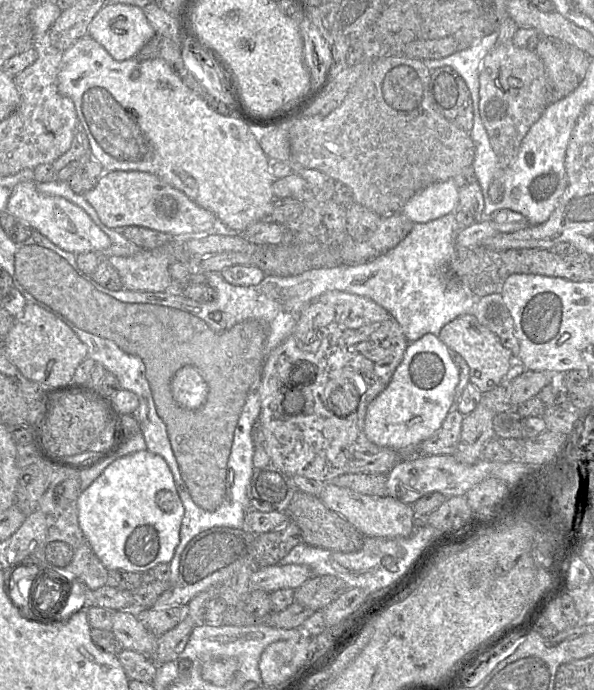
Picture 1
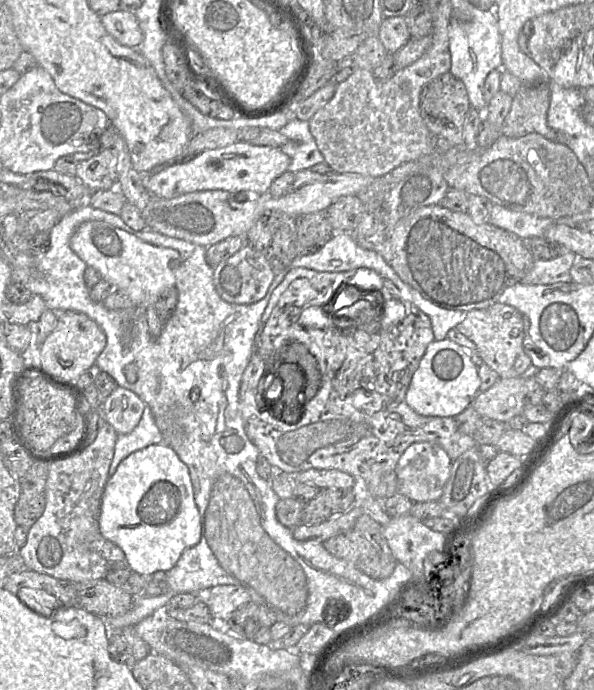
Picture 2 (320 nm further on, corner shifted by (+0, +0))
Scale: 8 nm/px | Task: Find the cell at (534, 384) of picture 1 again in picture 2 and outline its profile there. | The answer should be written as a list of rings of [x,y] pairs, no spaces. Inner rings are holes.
[[[521,377],[499,379],[485,392],[479,392],[471,406],[483,419],[507,423],[524,409],[525,380]]]

